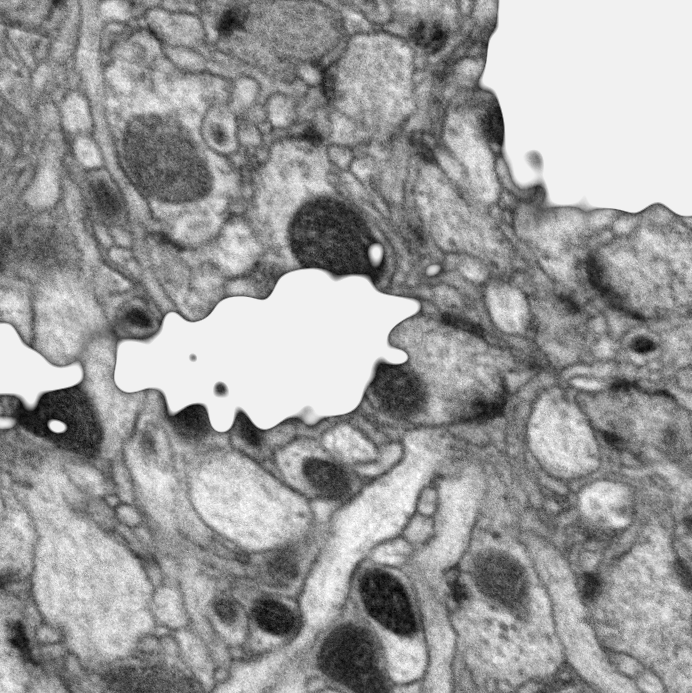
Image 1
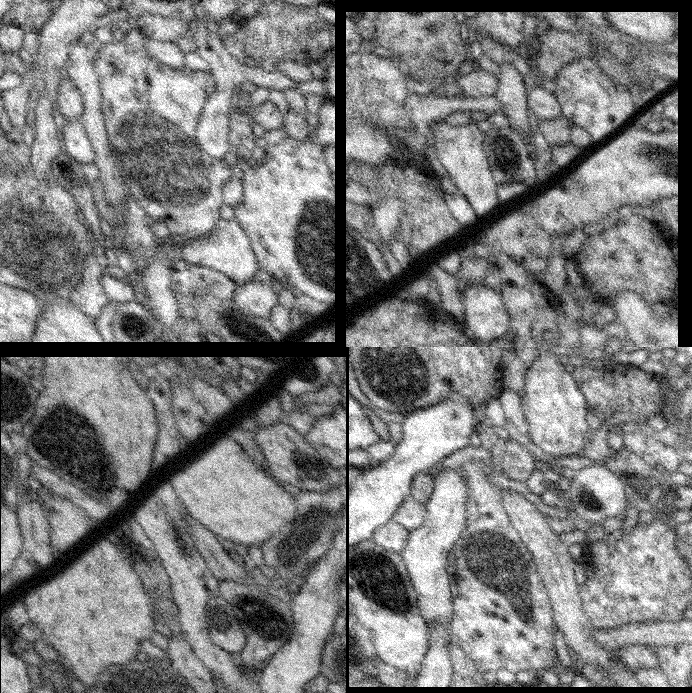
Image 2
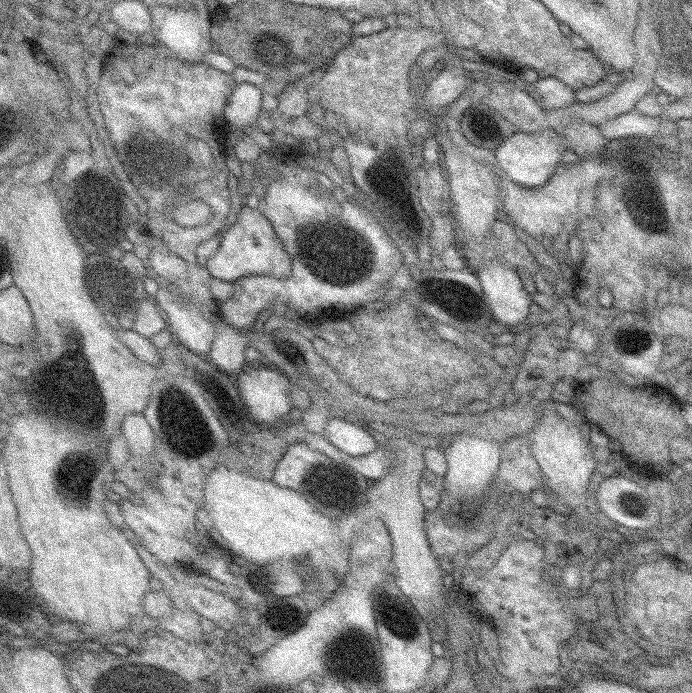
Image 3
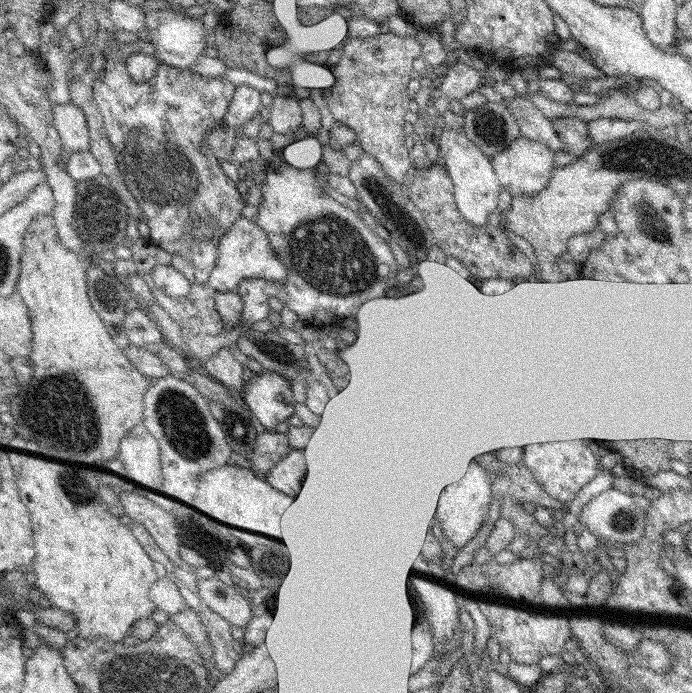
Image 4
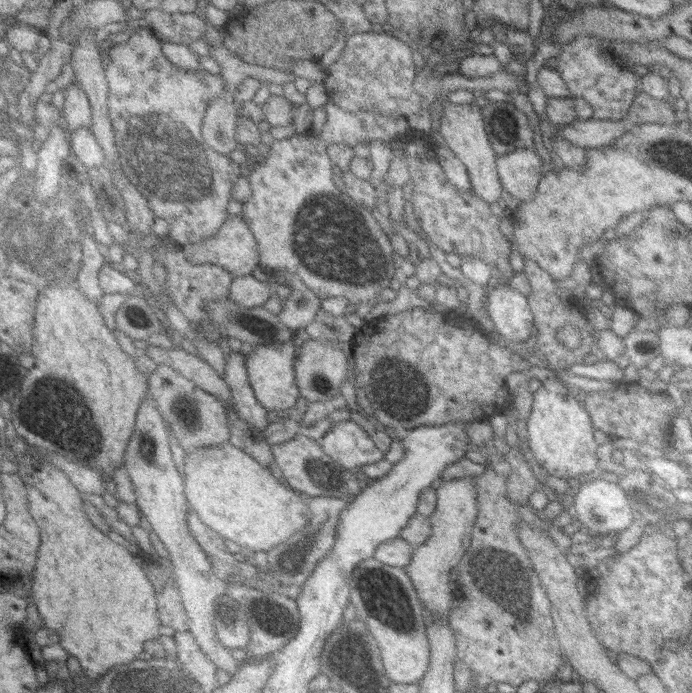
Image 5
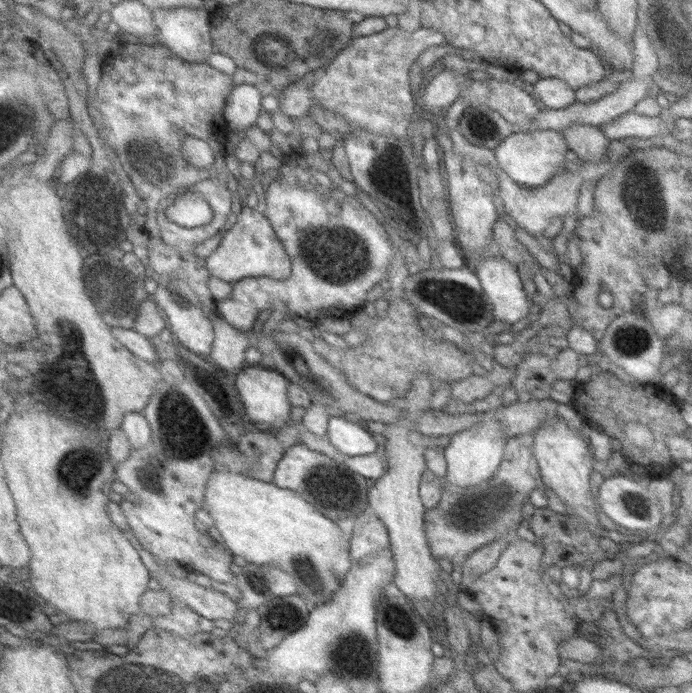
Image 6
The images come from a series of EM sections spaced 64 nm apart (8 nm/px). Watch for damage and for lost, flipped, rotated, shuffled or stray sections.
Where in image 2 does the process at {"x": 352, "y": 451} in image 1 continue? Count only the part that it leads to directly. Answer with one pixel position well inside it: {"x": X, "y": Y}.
{"x": 339, "y": 439}

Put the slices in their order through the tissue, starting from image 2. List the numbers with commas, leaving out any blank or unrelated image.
2, 5, 1, 4, 3, 6

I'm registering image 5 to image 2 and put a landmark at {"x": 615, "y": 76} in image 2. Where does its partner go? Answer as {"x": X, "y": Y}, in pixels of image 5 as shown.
{"x": 621, "y": 54}

